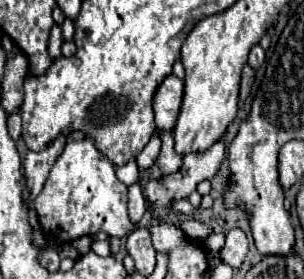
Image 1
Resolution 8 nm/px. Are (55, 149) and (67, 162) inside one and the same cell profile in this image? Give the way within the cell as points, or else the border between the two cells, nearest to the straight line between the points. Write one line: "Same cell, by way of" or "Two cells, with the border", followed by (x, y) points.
Two cells, with the border (40, 229), (34, 201), (41, 193), (41, 190), (43, 190), (51, 168), (61, 155), (61, 152), (63, 152), (68, 138)

